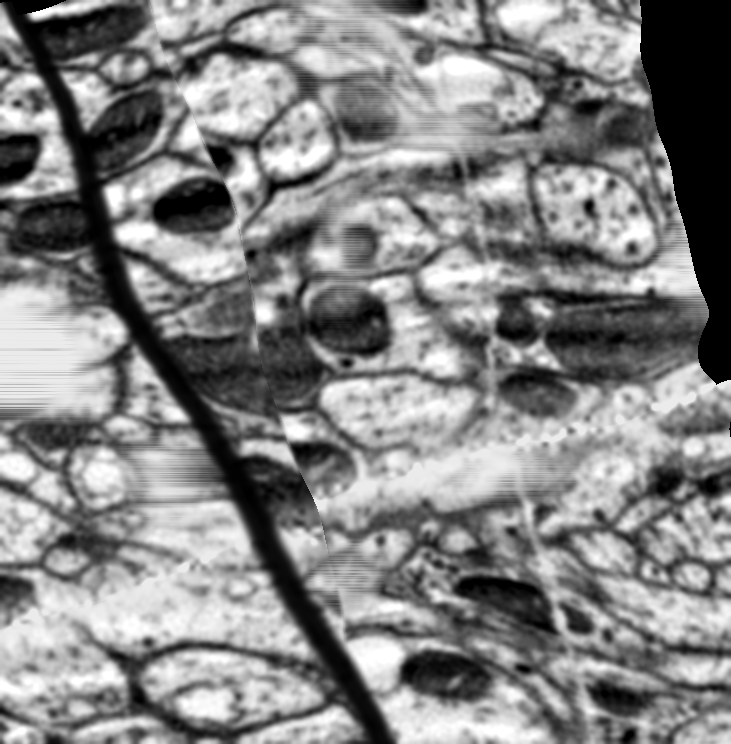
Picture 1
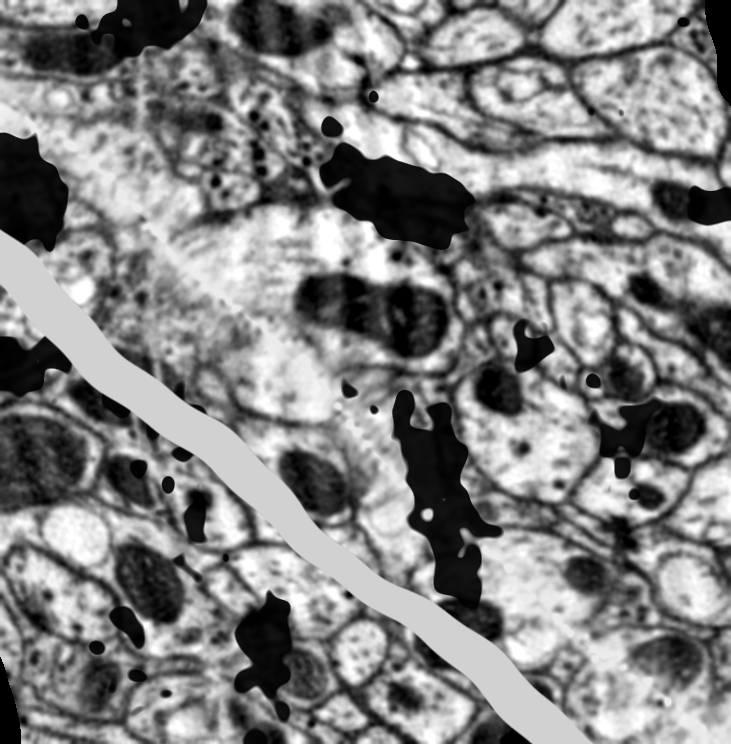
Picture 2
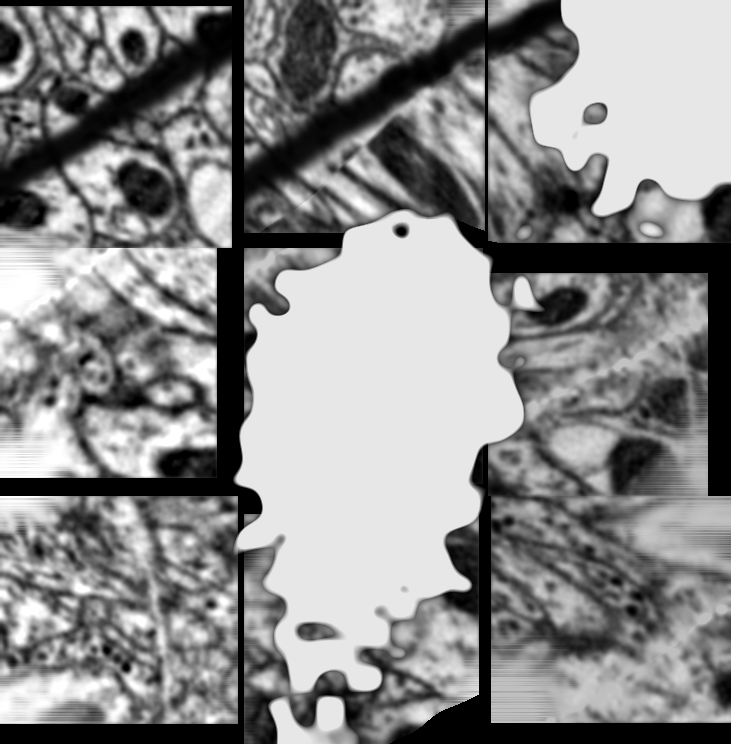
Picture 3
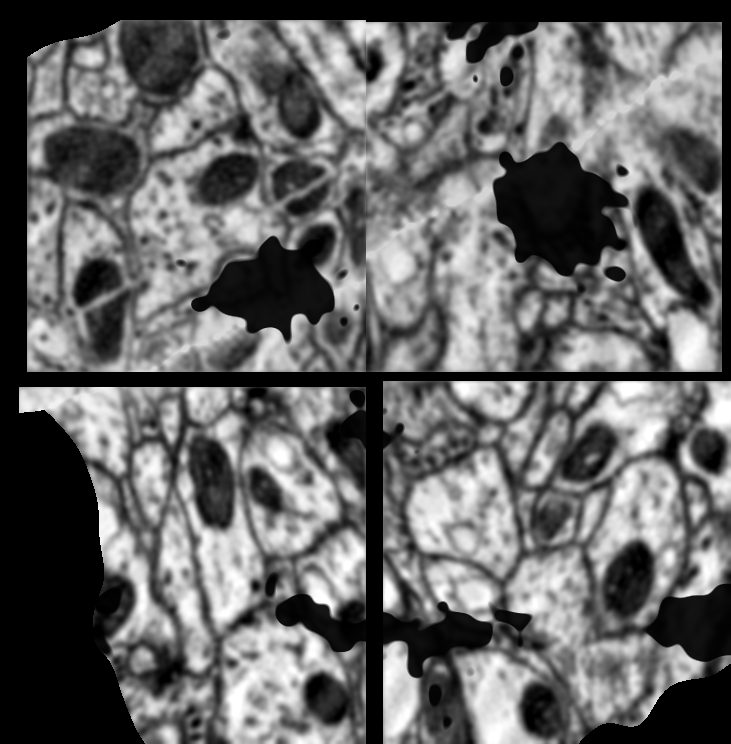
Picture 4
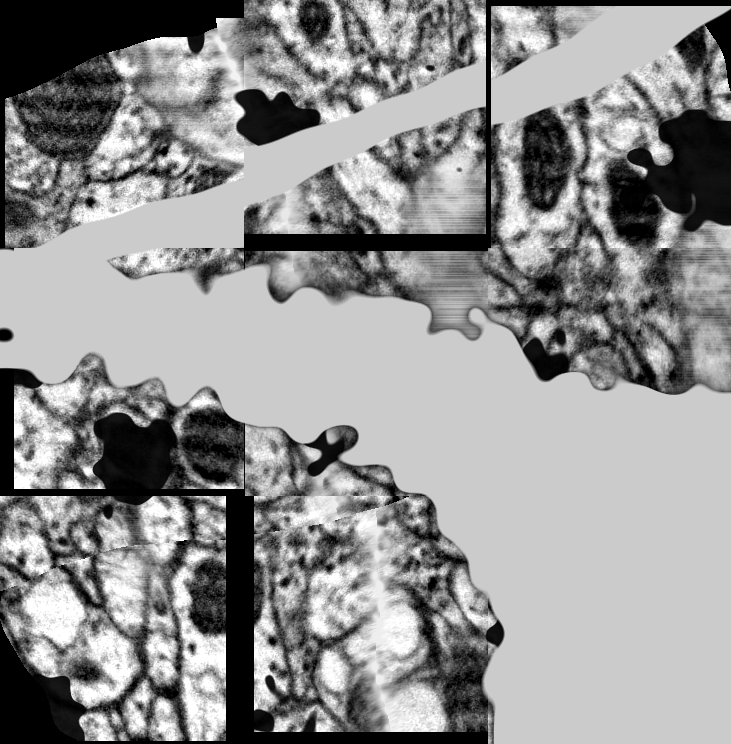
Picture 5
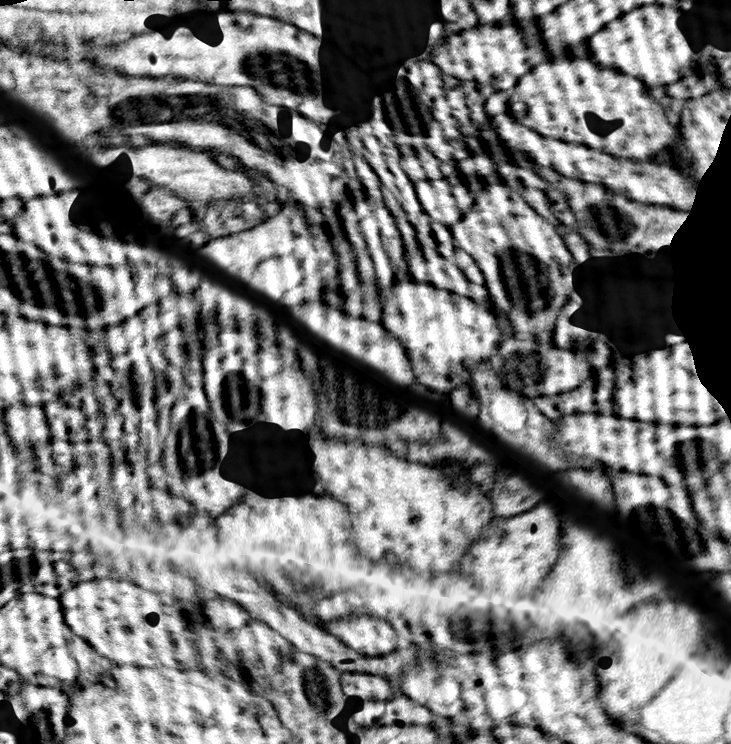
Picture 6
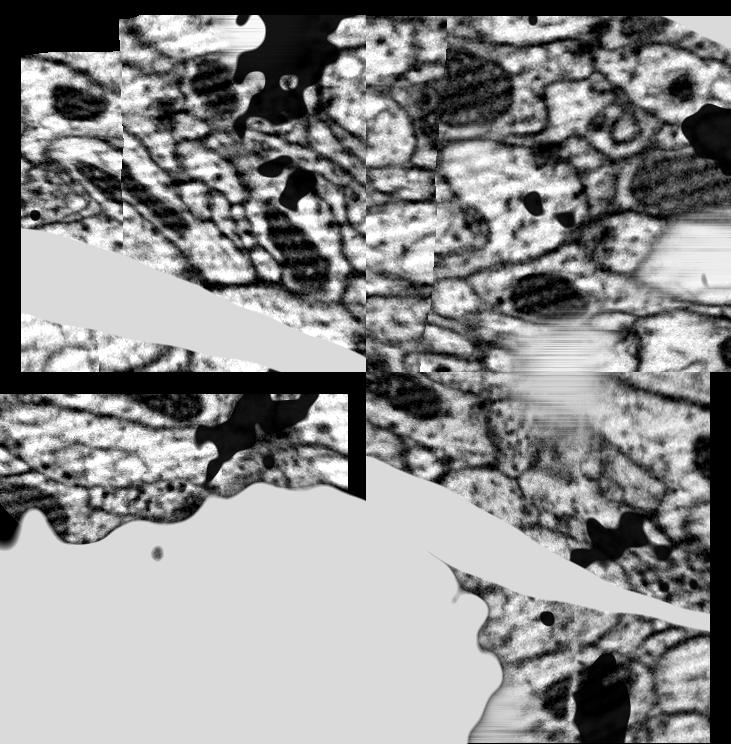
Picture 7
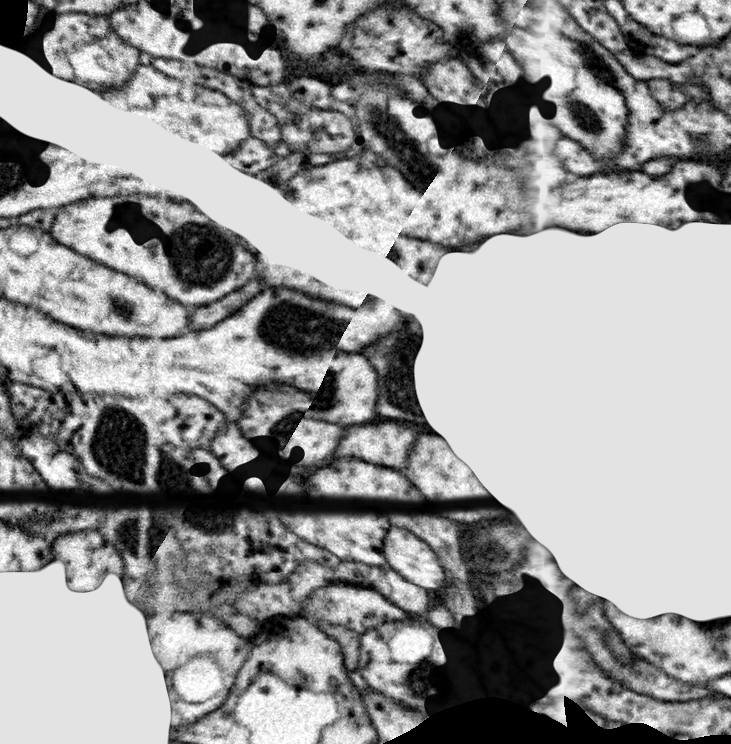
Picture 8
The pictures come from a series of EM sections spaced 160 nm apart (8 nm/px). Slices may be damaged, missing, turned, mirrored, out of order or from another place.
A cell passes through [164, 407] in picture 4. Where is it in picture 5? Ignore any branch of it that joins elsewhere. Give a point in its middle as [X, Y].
[115, 535]

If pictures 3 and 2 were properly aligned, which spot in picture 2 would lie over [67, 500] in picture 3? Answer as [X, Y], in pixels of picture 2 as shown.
[88, 92]

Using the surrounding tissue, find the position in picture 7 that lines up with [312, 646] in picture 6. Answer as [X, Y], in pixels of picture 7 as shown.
[367, 320]

